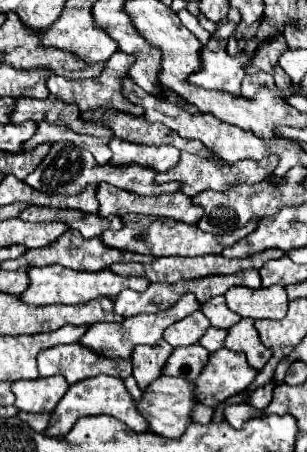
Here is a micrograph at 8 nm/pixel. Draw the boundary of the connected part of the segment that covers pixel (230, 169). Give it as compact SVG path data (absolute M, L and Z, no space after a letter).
M182 152L180 156L180 162L170 168L168 172L164 174L156 174L154 182L156 184L164 184L164 182L180 182L182 188L180 192L186 194L186 196L196 196L204 190L216 190L216 192L224 192L232 186L238 186L238 184L256 184L256 182L262 182L266 176L270 176L276 168L278 160L276 158L264 158L264 160L240 160L236 164L212 164L212 160L204 160L204 156L196 156L196 154L188 154L188 152Z

